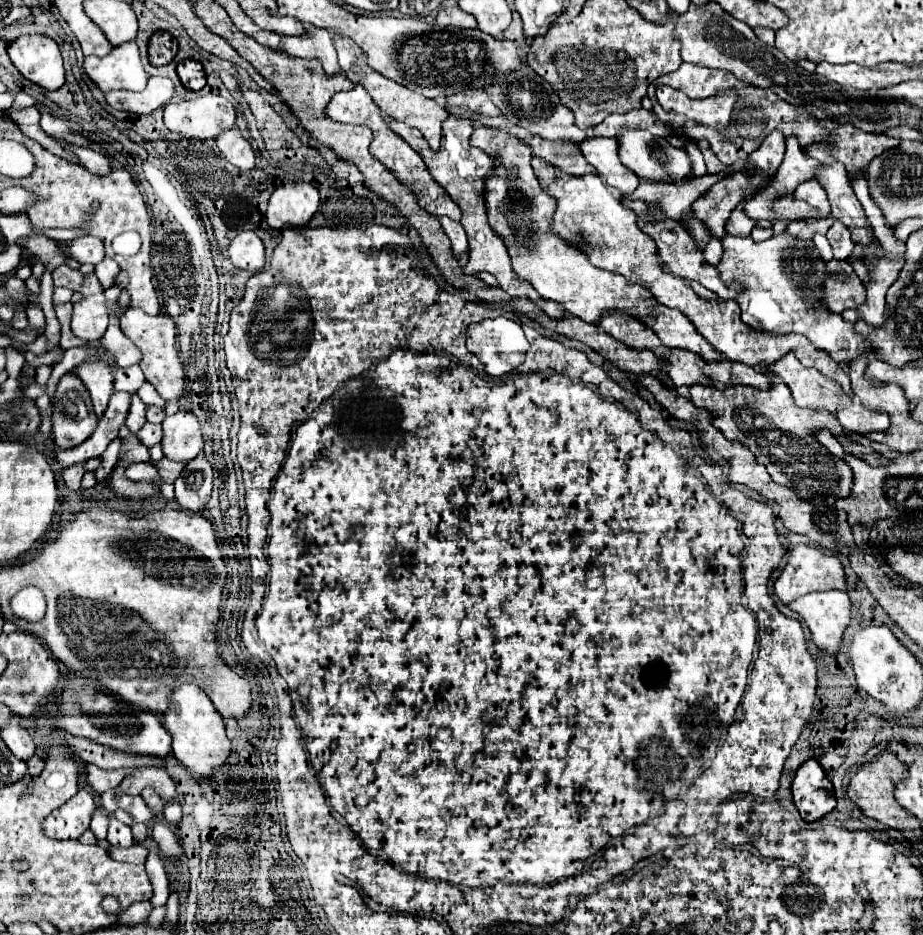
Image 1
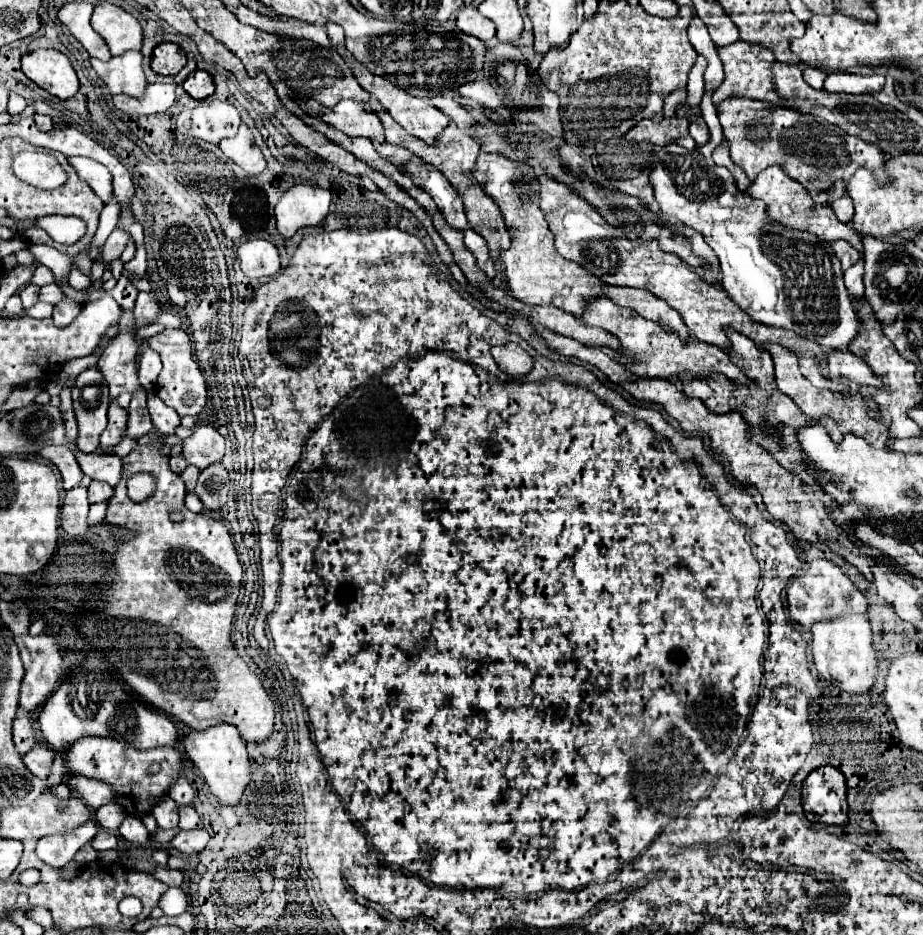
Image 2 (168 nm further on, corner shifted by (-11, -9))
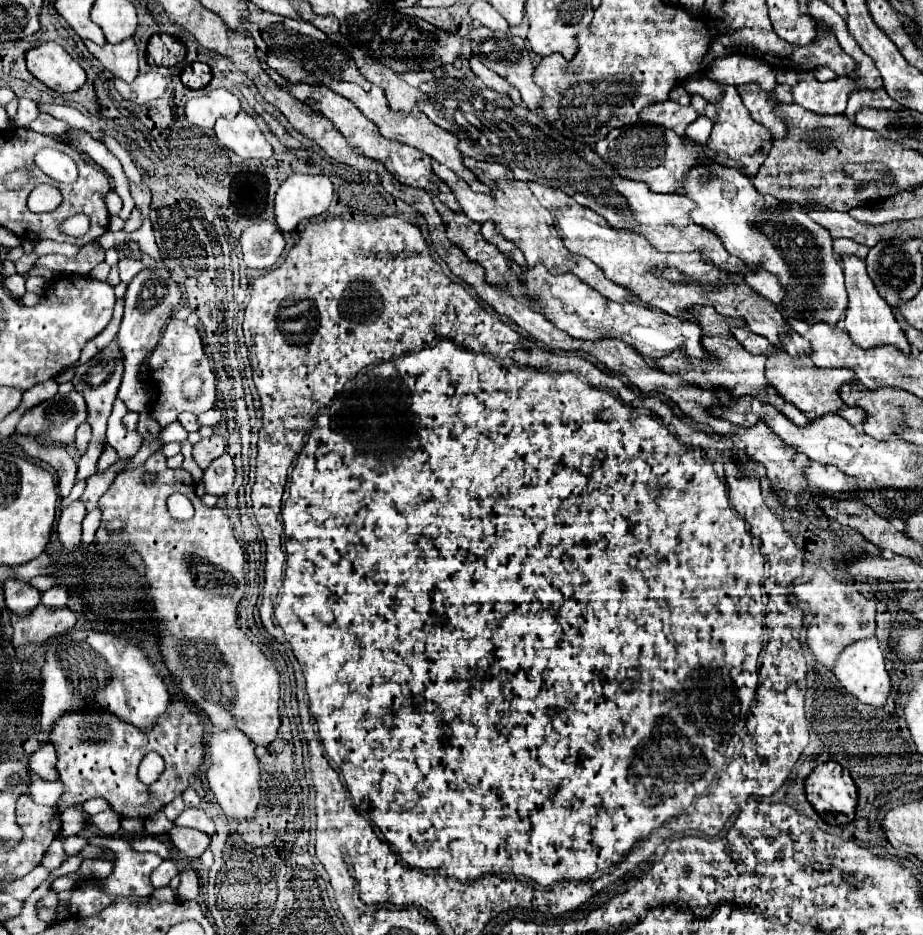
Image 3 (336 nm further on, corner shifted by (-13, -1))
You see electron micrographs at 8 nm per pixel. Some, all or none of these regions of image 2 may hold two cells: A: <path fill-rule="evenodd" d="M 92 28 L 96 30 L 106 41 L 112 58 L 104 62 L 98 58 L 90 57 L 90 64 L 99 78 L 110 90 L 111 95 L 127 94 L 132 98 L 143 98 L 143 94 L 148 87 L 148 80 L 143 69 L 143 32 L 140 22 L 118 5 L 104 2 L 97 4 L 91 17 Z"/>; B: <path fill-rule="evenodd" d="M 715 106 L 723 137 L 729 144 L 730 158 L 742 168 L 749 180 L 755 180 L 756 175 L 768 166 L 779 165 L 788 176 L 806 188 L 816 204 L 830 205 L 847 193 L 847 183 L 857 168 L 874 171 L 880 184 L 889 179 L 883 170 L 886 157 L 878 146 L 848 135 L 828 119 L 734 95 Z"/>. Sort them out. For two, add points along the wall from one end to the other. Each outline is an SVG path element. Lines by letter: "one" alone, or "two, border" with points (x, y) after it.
A: two, border (141, 51), (129, 49), (112, 57)
B: one

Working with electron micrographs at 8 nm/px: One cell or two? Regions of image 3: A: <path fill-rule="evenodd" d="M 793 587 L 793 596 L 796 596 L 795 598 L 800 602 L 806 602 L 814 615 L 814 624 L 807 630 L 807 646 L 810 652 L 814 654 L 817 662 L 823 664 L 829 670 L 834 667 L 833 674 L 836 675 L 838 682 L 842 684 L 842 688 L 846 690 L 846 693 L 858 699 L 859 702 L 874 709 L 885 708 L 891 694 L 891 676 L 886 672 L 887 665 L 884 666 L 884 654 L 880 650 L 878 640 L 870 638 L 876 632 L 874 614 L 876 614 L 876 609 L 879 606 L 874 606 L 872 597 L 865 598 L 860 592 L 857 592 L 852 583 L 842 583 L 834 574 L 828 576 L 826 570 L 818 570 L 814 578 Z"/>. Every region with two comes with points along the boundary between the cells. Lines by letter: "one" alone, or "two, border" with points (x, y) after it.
A: two, border (869, 638), (861, 638), (846, 646), (835, 659), (833, 666)

